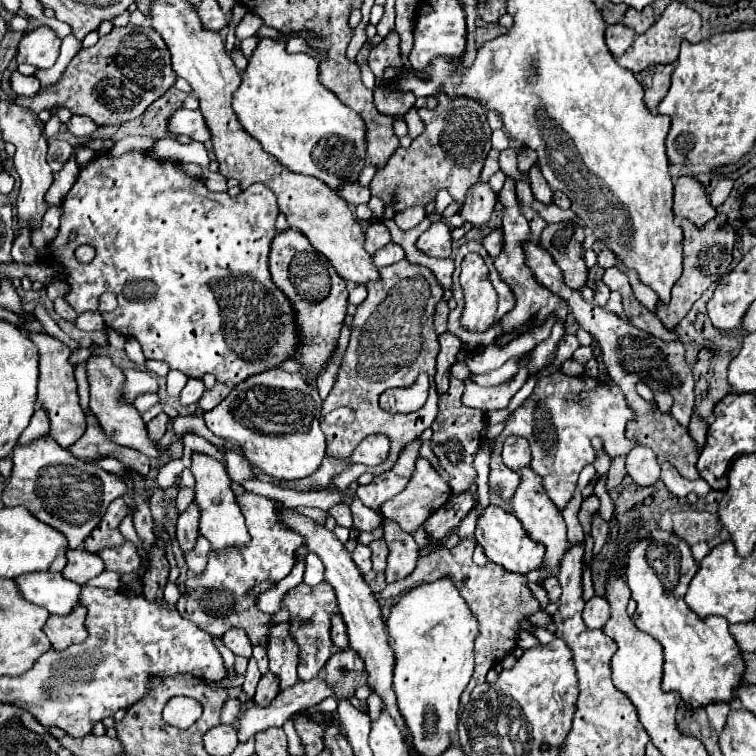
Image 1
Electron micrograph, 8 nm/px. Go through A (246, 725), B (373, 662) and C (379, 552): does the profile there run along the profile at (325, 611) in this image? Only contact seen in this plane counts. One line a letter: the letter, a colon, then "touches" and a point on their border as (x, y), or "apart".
A: touches (310, 679)
B: touches (333, 593)
C: apart

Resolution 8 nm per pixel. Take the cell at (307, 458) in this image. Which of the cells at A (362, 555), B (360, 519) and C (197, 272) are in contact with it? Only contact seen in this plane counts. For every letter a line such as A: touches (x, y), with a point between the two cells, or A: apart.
A: apart
B: apart
C: touches (254, 374)

